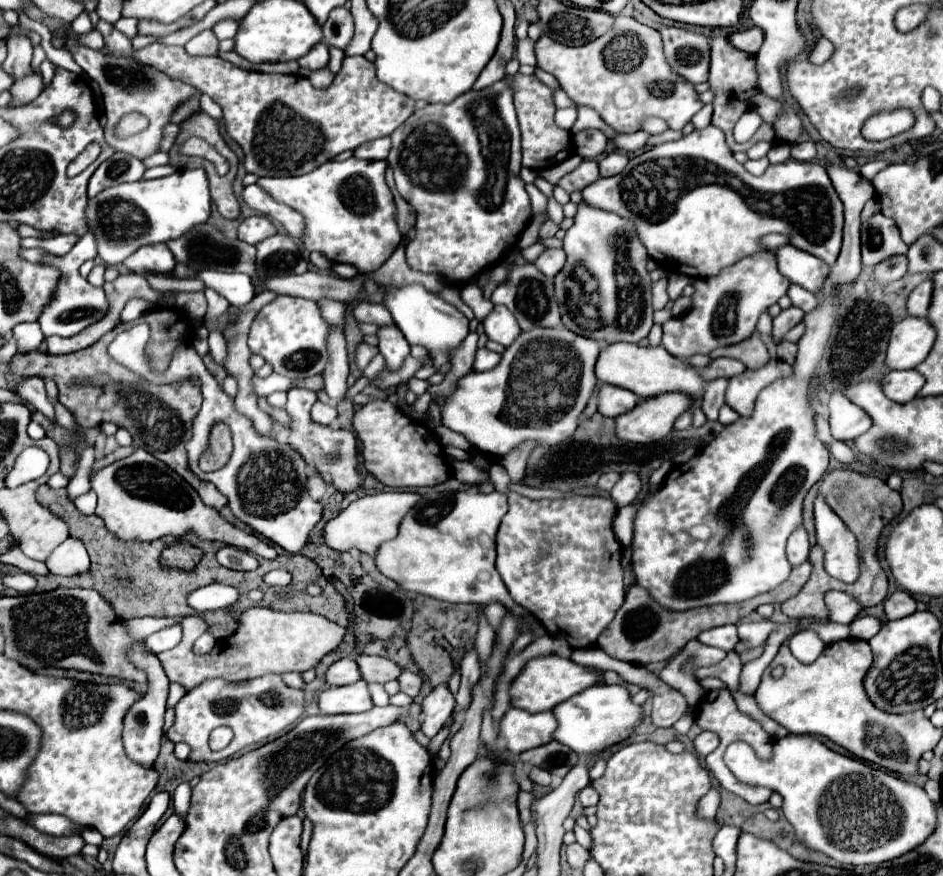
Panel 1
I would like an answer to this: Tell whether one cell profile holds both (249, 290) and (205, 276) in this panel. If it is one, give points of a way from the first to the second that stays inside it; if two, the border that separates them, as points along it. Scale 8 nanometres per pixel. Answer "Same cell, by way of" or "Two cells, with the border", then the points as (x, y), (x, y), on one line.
Same cell, by way of (227, 283)

